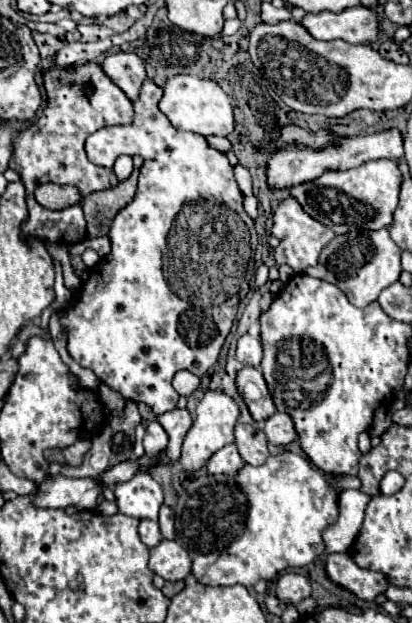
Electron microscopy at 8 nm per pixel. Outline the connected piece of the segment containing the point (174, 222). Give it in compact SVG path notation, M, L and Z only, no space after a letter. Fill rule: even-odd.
M147 79L139 99L133 103L133 123L95 131L85 143L87 157L95 165L109 167L123 153L141 155L145 163L133 201L113 219L109 231L111 253L91 269L89 279L83 283L83 291L79 289L75 293L73 305L69 305L63 315L63 325L69 335L69 355L125 399L147 403L155 415L175 409L175 391L189 397L199 387L199 377L215 365L237 317L239 301L249 291L257 245L253 219L243 209L243 193L239 191L233 177L233 165L225 153L209 147L201 135L177 131L169 119L161 115L157 107L159 99L161 87Z

